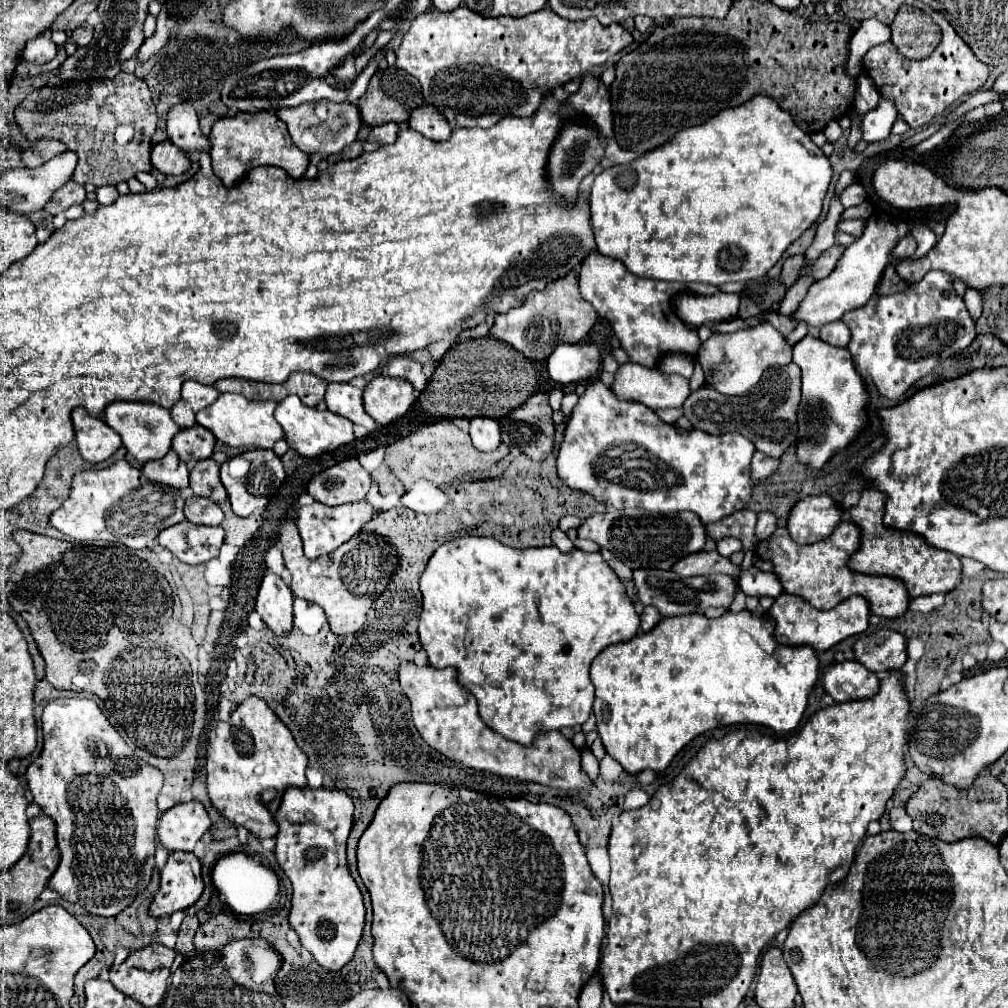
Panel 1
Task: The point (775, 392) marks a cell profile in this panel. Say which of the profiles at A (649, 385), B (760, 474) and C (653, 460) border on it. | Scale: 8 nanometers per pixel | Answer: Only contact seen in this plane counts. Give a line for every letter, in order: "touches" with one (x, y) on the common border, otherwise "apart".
A: touches (686, 398)
B: touches (765, 455)
C: touches (728, 432)

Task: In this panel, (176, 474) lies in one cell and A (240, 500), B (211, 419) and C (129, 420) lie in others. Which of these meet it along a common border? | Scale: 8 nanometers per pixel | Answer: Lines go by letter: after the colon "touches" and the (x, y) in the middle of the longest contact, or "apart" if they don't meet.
A: apart
B: apart
C: touches (158, 458)

